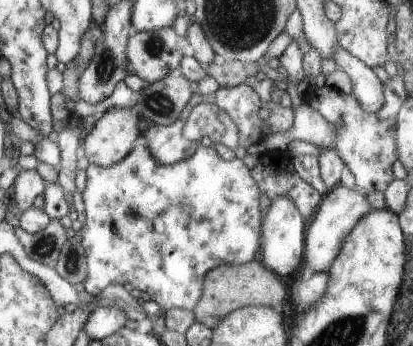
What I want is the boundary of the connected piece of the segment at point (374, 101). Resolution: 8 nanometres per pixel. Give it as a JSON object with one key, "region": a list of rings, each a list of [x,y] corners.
{"region":[[[341,46],[335,49],[332,58],[337,68],[349,75],[352,93],[360,107],[368,113],[377,112],[384,105],[385,99],[384,84],[377,77],[375,70]]]}

